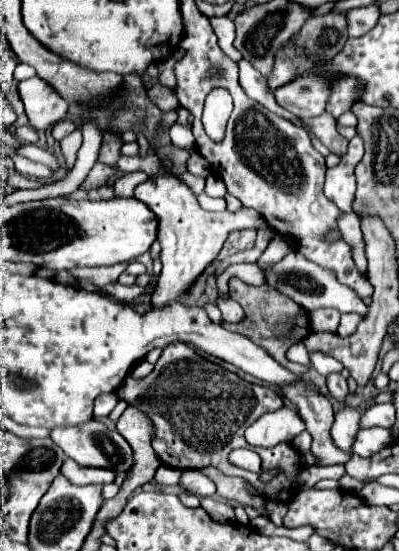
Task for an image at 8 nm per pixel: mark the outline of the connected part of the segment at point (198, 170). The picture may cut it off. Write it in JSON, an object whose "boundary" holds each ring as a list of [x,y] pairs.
{"boundary":[[[192,152],[188,162],[186,162],[186,168],[190,174],[194,176],[202,176],[206,178],[210,174],[210,164],[204,160],[204,156],[200,156],[200,152]]]}

